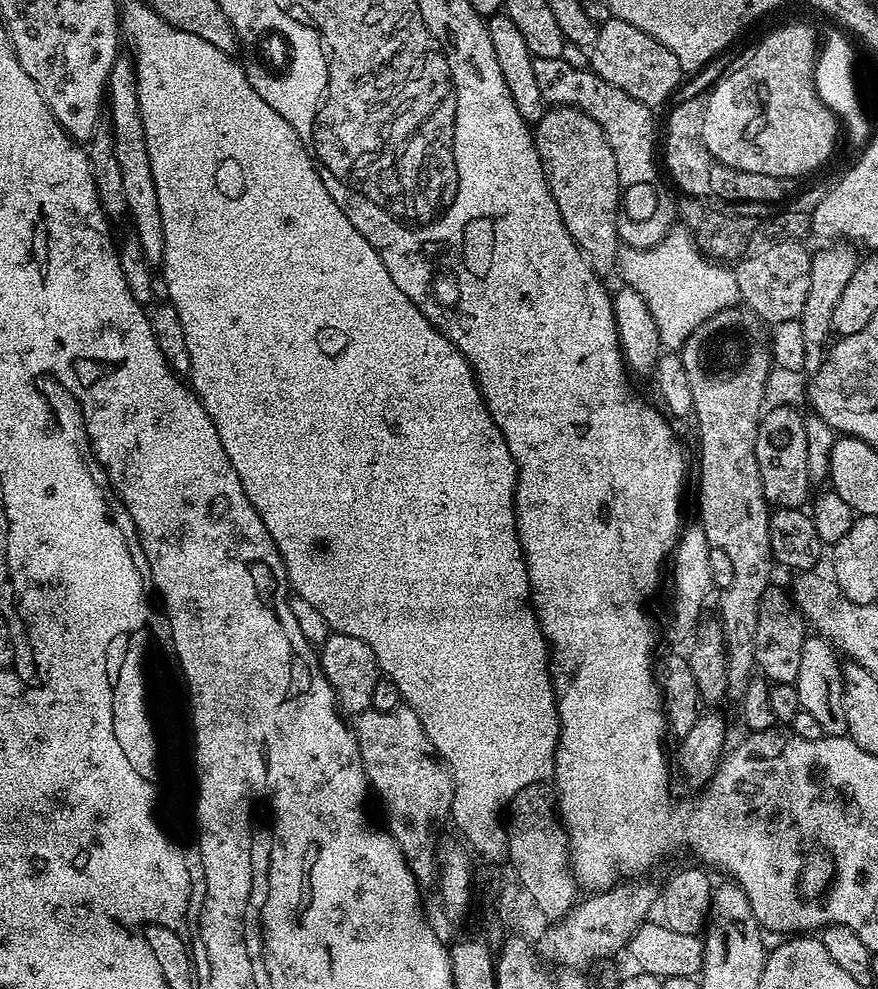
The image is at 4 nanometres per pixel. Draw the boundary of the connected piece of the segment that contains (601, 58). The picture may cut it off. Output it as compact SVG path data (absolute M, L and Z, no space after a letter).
M610 18L599 25L599 29L596 44L590 49L590 67L603 80L618 86L618 90L626 90L626 94L649 106L662 103L679 86L682 77L680 63L666 46L662 46L662 42L625 20Z

